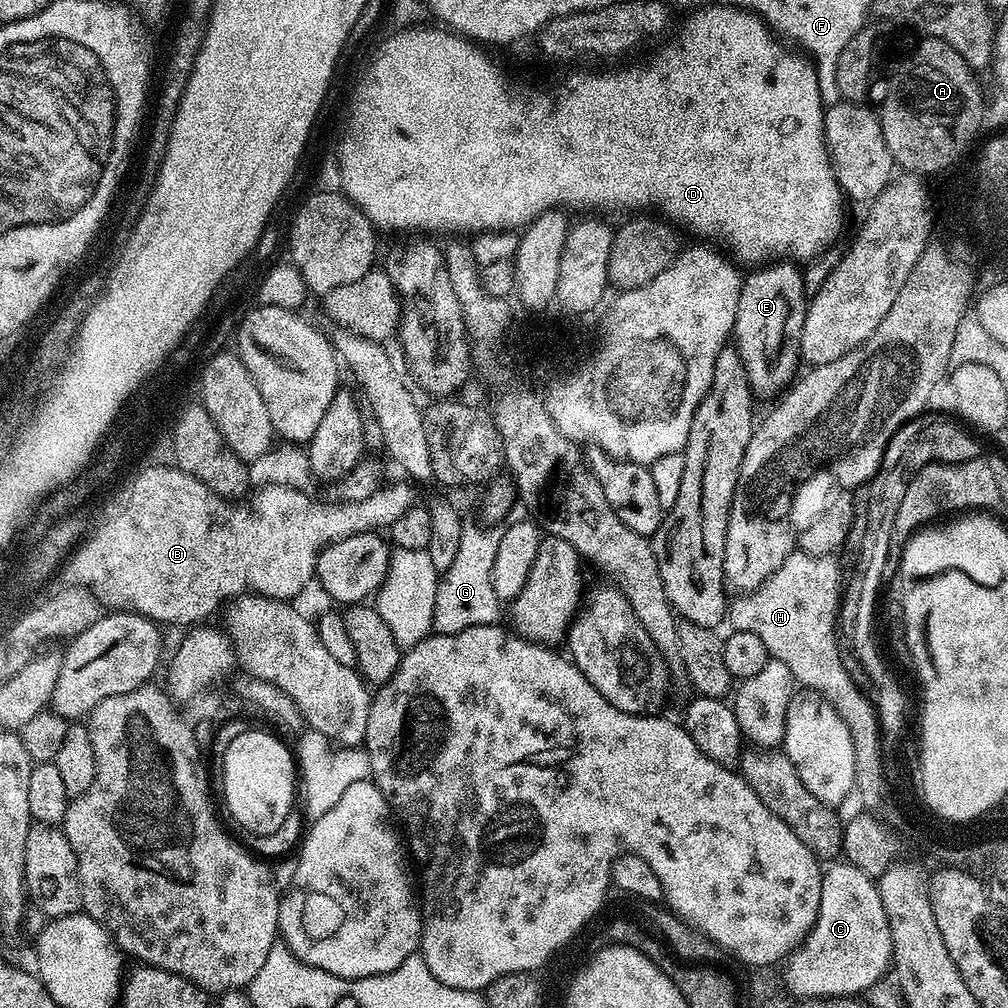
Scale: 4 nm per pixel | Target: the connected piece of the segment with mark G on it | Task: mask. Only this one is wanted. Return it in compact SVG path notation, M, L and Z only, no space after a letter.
M470 522L463 525L458 554L455 555L454 562L450 563L449 568L439 573L438 590L434 594L433 633L441 636L458 634L479 624L496 624L499 621L502 601L495 596L491 571L504 528L484 527L488 528L478 528Z

